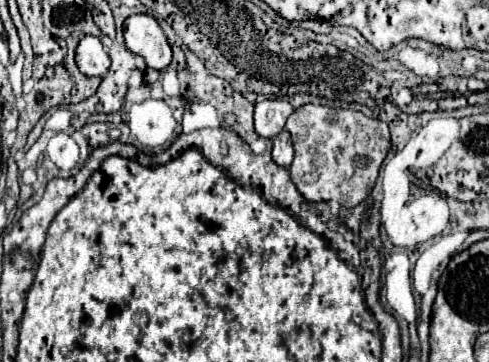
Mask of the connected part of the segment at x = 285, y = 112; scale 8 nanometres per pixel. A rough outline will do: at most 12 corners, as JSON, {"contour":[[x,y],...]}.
{"contour":[[287,100],[255,104],[255,130],[277,136],[293,106]]}

